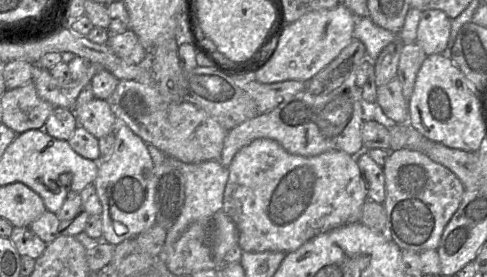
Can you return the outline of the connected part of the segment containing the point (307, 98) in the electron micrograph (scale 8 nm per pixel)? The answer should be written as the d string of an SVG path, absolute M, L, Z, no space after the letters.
M353 39L330 64L309 81L304 82L306 83L305 90L291 98L285 99L273 110L260 114L229 130L219 162L228 168L241 148L259 138L272 139L293 155L312 157L327 151L340 150L353 156L363 146L361 128L365 109L375 111L375 106L377 106L377 103L371 104L363 101L362 89L356 86L356 72L365 55L365 45L357 39Z

